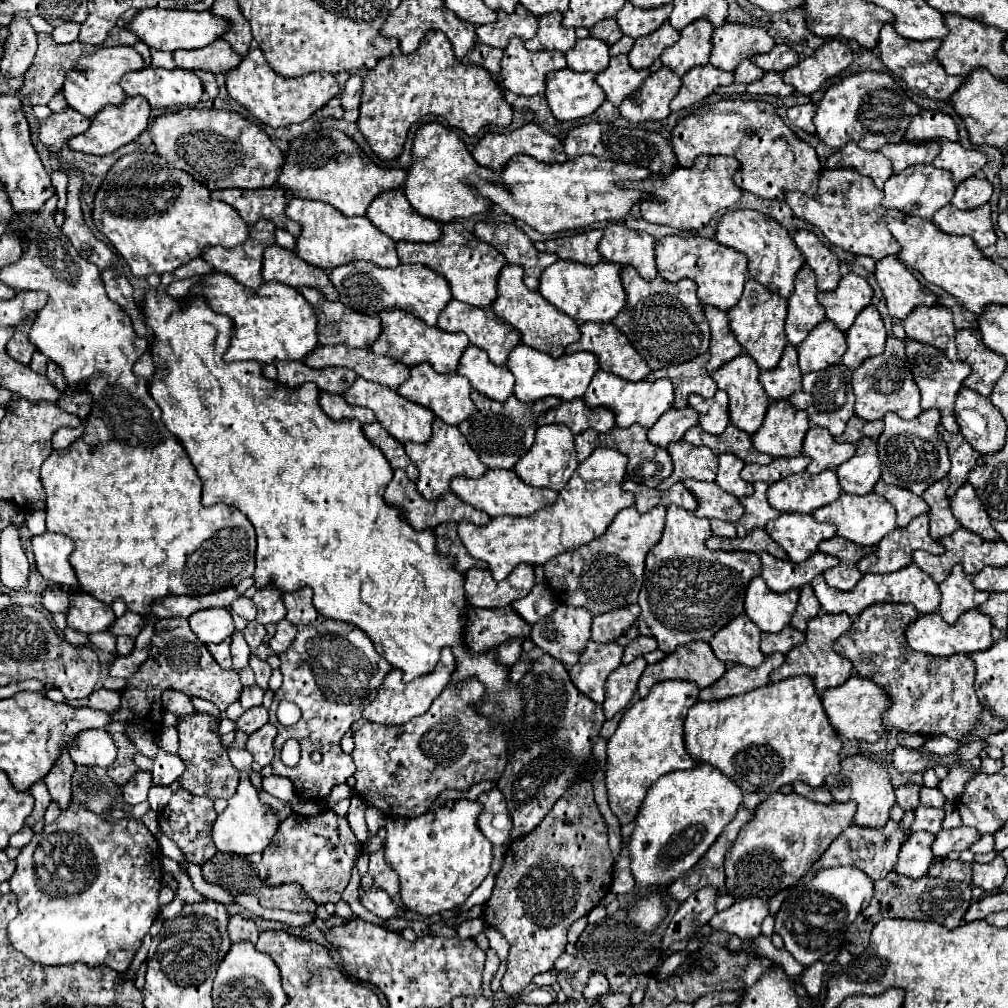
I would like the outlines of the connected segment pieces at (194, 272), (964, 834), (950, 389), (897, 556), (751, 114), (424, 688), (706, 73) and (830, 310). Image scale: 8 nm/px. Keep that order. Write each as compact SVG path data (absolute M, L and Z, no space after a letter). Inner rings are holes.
M196 258L194 262L188 262L186 266L180 266L174 272L174 278L192 278L192 276L206 276L208 272L212 272L208 262L202 262L202 258Z
M960 826L954 830L940 830L932 844L932 852L936 858L944 858L950 852L968 850L980 838L982 838L982 834L978 834L976 830L970 830L968 826Z
M904 338L904 344L906 344L906 358L908 358L908 364L910 364L912 378L914 378L914 382L920 388L922 408L924 410L936 408L942 414L942 426L948 432L956 434L958 432L958 424L956 424L956 418L954 418L954 400L956 400L958 390L962 388L964 378L970 374L970 366L966 362L960 362L960 360L950 362L940 348L926 346L926 344L916 342L912 338Z
M928 514L914 518L906 528L896 528L876 546L876 552L864 556L858 562L858 570L866 572L898 572L912 562L914 550L928 550L930 554L942 554L944 546L928 534Z
M720 100L712 104L704 104L696 108L692 114L678 120L670 134L670 144L674 156L678 158L678 166L692 166L700 154L726 154L738 160L740 170L734 174L734 184L746 192L752 192L760 198L776 198L784 200L786 190L800 190L806 196L814 196L818 190L818 172L820 160L814 148L802 142L776 114L776 108L768 102L760 100Z
M442 650L442 658L438 662L438 666L434 668L434 672L430 674L424 674L412 682L404 682L402 680L402 672L397 668L392 669L392 676L388 676L382 684L382 688L378 690L378 696L374 702L370 702L370 706L366 706L364 710L364 718L368 722L374 722L374 724L384 724L384 726L398 726L398 724L404 724L416 716L422 716L430 706L432 702L438 698L438 694L446 688L446 684L450 682L452 678L452 672L456 670L456 660L452 656L450 650ZM384 720L398 720L398 722L384 722Z
M710 64L706 66L694 66L684 78L680 92L672 100L672 112L676 110L686 110L702 102L708 94L712 94L718 86L726 86L734 82L734 72L724 72L718 70Z
M856 274L842 276L836 290L818 292L818 302L824 306L826 318L832 320L842 332L846 332L854 324L862 308L870 304L870 298L870 284Z

